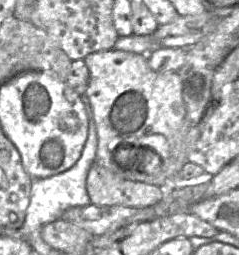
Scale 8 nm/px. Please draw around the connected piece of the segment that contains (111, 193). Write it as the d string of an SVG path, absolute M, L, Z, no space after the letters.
M95 162L87 174L86 189L91 203L101 207L121 205L143 208L153 206L165 194L159 186L123 179Z

